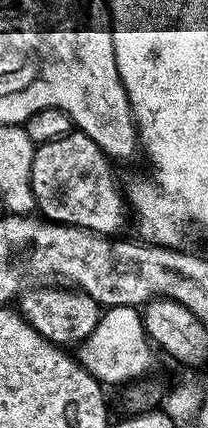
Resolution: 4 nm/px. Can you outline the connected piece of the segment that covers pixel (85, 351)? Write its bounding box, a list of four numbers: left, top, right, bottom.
[80,306,155,386]

